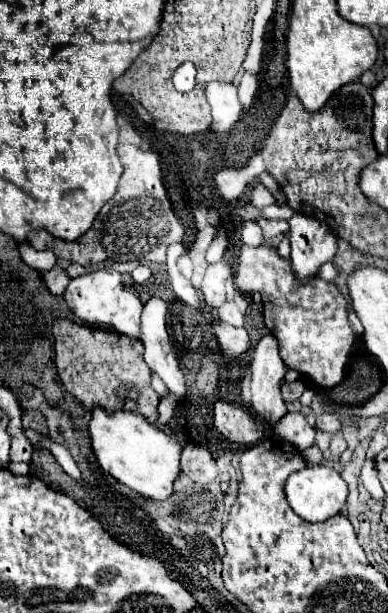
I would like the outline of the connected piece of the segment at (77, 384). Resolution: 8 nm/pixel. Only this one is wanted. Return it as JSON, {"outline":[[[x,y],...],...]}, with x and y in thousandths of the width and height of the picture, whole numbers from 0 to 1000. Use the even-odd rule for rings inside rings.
{"outline":[[[142,522],[142,597],[157,626],[224,669],[260,662],[271,669],[327,669],[405,685],[410,646],[389,633],[389,604],[369,587],[369,561],[348,551],[276,542],[235,532],[198,532],[178,522]]]}

